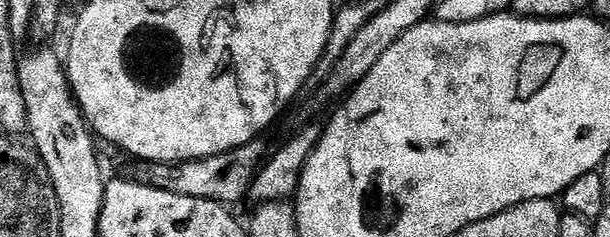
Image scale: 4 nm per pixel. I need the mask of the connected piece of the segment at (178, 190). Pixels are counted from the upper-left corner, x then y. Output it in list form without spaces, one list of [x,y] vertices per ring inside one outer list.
[[[263,138],[248,142],[243,148],[206,156],[200,160],[185,160],[181,164],[148,163],[145,182],[154,188],[169,190],[169,194],[181,194],[189,198],[205,198],[224,206],[235,206],[238,200],[247,200],[259,169],[268,159],[267,144]]]

